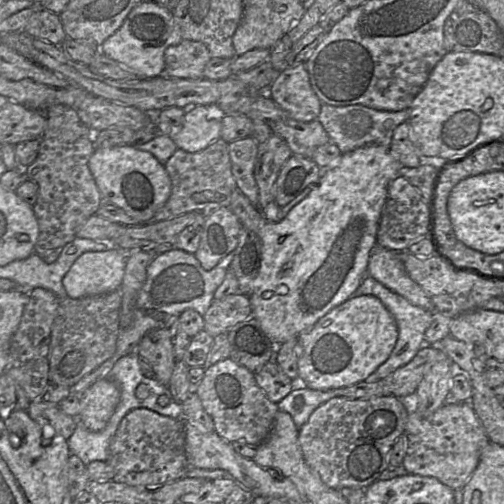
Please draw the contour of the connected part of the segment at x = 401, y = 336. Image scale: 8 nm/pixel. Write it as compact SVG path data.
M366 275L362 279L353 296L361 295L373 295L377 297L394 317L398 329L397 341L389 357L366 379L367 382L376 382L384 379L414 358L419 349L425 344L425 331L432 321L432 313L410 303L406 298L389 290L369 275Z

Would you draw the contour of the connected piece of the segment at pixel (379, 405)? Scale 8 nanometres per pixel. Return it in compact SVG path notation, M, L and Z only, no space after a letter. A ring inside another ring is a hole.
M393 395L331 398L317 407L298 431L305 462L331 488L367 488L388 468L390 451L405 431L407 415L408 401Z

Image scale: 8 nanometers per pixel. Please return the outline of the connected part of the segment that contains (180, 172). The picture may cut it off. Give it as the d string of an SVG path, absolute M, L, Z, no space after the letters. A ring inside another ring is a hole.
M219 138L196 153L177 148L164 167L171 181L171 193L150 222L172 219L193 211L199 211L207 216L214 210L229 207L237 184L231 170L229 143L223 139Z

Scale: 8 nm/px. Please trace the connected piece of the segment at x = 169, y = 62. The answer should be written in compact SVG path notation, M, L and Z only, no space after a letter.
M182 39L179 44L165 50L164 75L170 78L201 79L210 59L209 50L202 42Z

